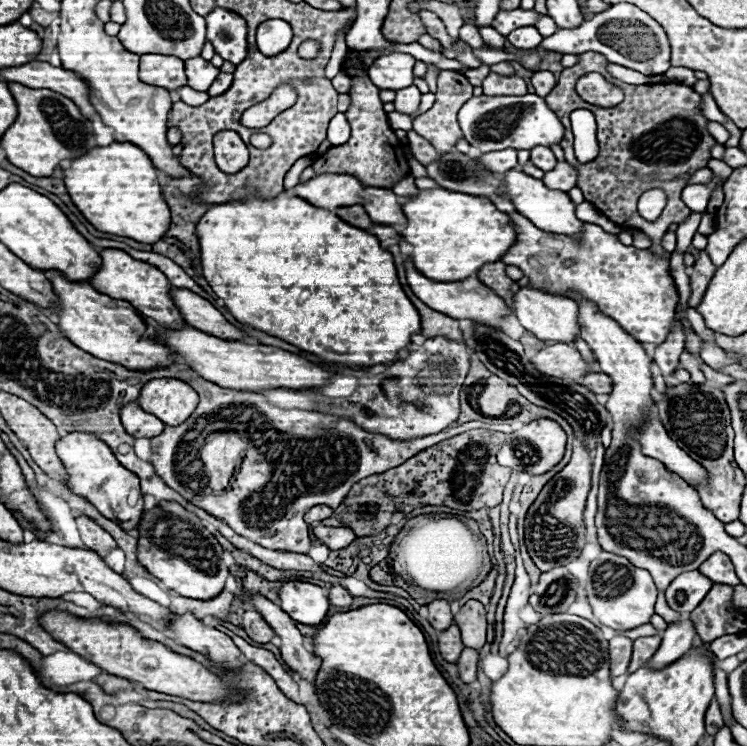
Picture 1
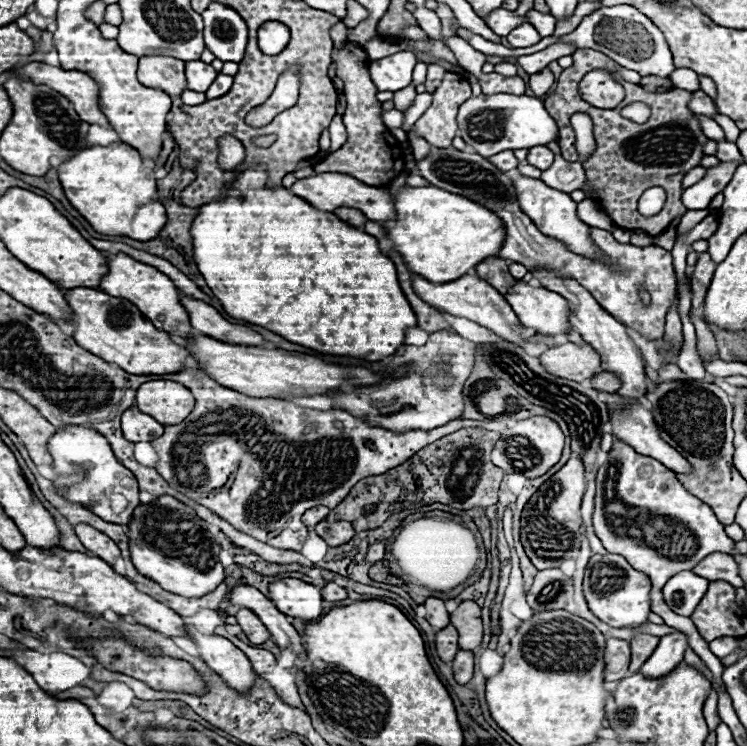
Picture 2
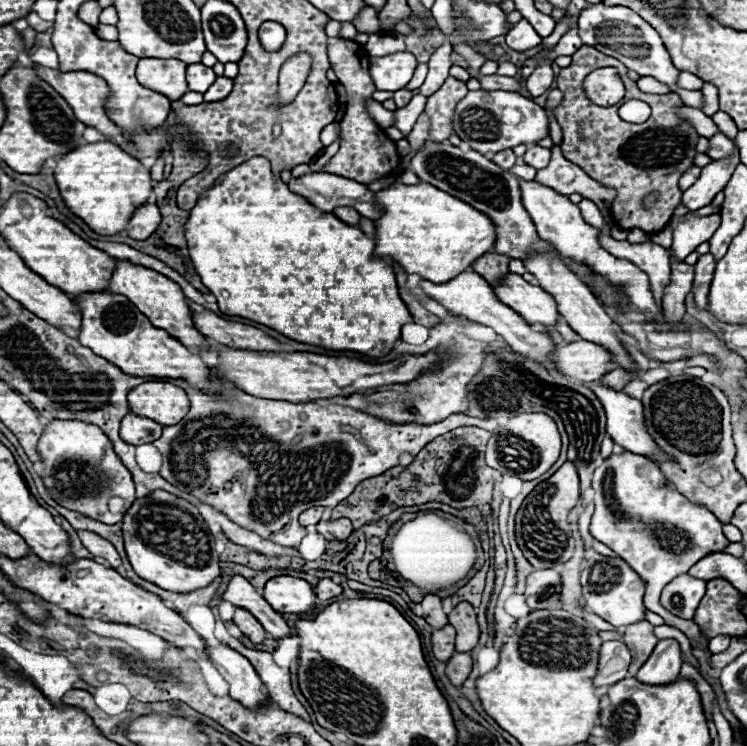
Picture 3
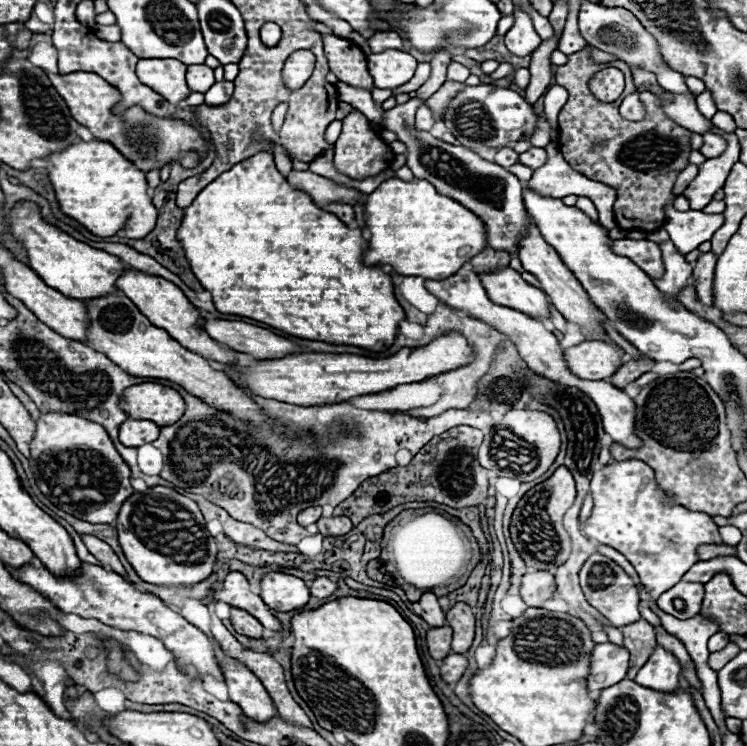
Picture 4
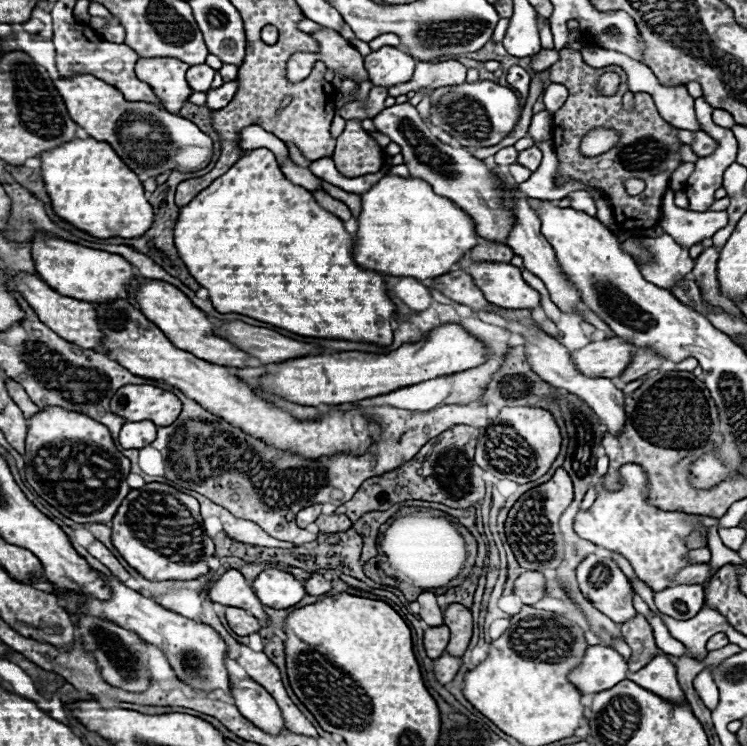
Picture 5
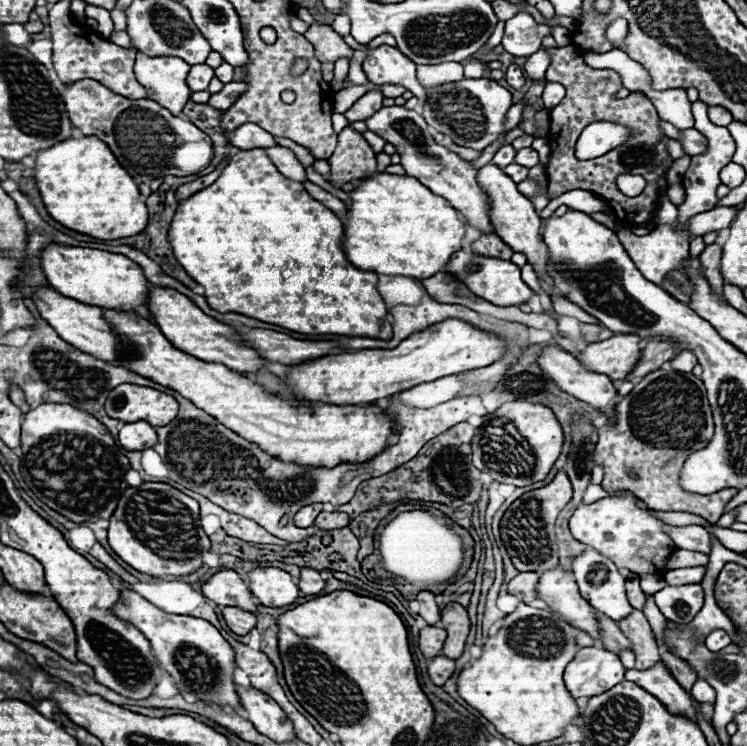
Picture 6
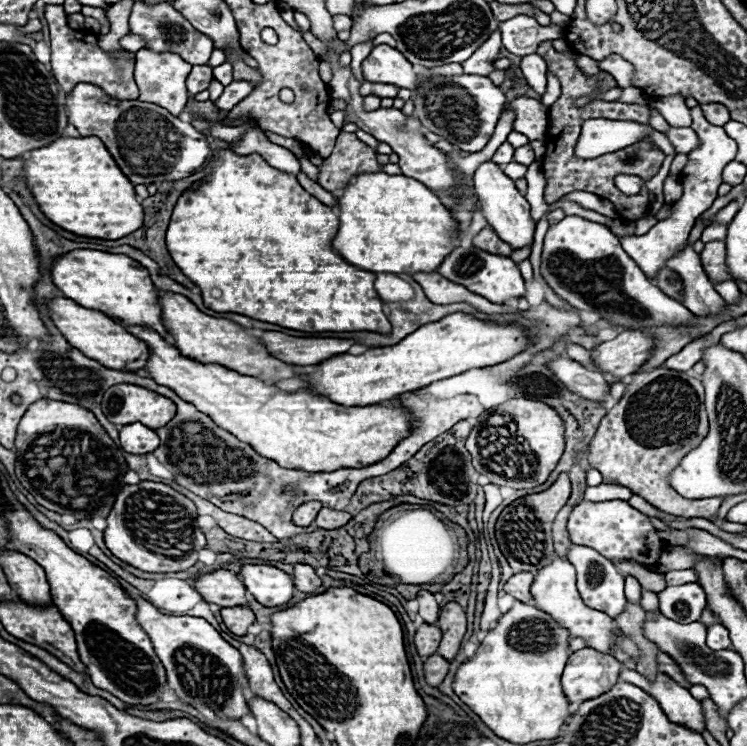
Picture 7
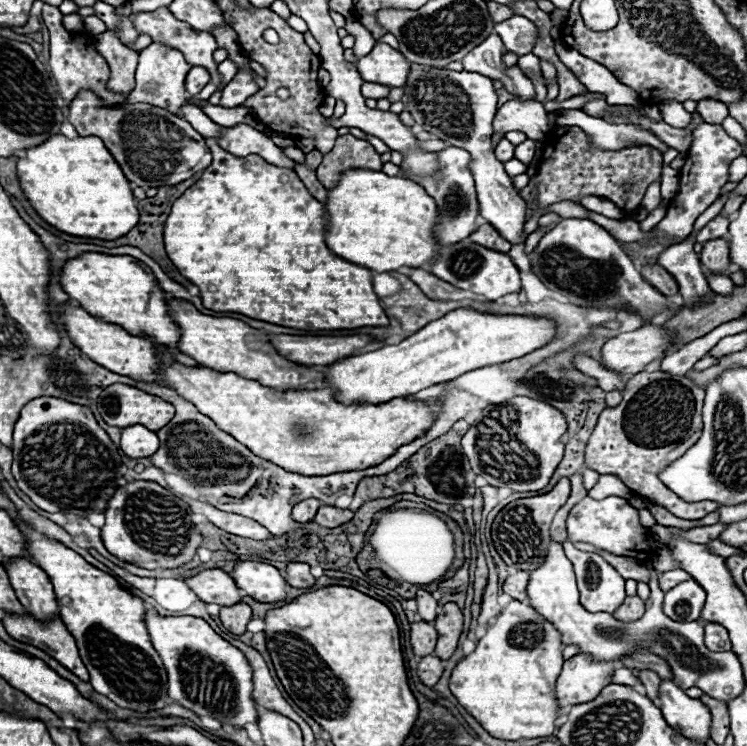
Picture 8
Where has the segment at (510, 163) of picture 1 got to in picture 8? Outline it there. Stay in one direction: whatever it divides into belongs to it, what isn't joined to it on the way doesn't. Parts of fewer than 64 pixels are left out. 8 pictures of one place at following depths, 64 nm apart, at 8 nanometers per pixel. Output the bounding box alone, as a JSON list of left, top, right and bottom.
[494,138,514,162]

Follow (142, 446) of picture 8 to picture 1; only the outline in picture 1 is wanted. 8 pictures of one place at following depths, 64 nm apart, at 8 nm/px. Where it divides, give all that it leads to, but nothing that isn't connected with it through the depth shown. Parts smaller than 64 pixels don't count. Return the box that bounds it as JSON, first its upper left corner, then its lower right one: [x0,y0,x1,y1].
[122,402,164,438]

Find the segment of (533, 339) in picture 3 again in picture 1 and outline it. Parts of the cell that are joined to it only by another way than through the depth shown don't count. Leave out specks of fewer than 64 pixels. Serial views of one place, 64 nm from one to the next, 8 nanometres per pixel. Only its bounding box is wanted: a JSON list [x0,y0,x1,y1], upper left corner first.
[406,260,512,330]

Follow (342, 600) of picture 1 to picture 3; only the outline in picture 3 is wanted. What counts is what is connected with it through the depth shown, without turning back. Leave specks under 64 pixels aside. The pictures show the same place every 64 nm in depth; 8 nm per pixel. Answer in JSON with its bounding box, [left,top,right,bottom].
[314,578,342,600]

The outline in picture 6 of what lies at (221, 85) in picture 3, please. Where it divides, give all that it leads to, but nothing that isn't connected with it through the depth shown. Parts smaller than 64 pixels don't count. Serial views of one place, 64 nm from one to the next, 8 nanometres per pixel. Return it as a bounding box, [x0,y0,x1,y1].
[208,82,246,110]

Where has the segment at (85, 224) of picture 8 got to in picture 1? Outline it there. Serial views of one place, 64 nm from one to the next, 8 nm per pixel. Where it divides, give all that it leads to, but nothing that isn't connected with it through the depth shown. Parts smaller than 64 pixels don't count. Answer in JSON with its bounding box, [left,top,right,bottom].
[64,142,170,244]

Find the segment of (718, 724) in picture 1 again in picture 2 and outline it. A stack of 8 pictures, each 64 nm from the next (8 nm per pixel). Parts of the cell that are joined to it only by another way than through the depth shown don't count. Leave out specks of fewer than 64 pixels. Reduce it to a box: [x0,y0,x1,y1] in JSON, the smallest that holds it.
[704,690,720,730]

